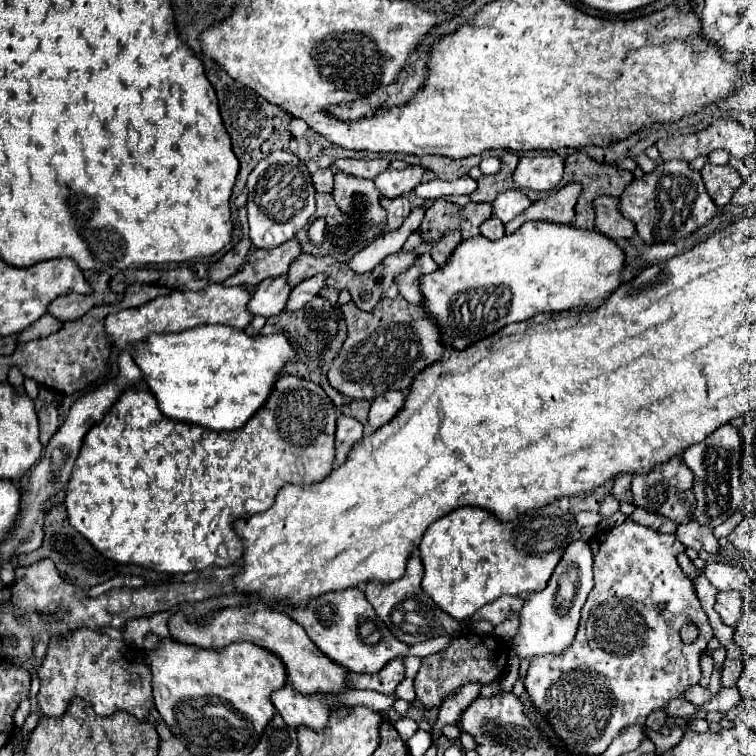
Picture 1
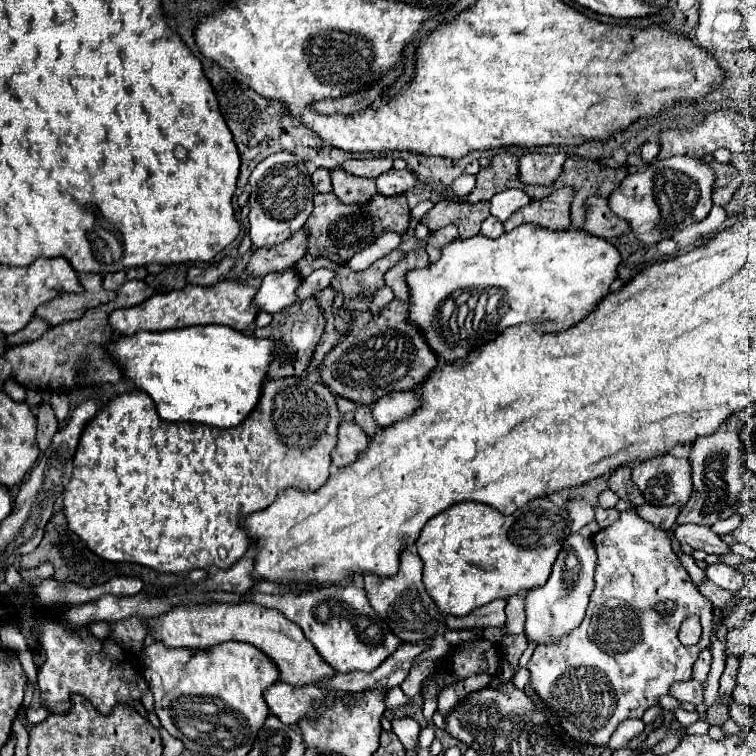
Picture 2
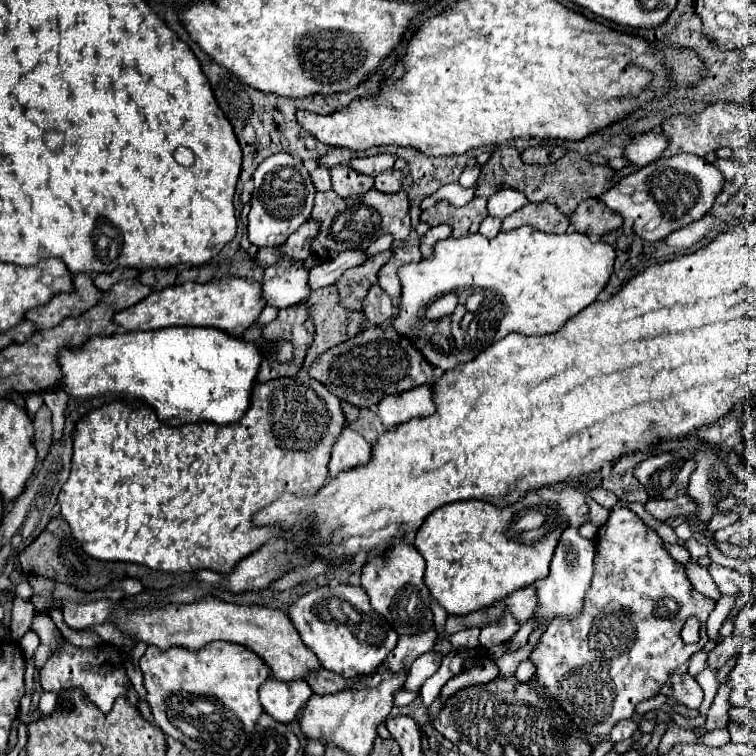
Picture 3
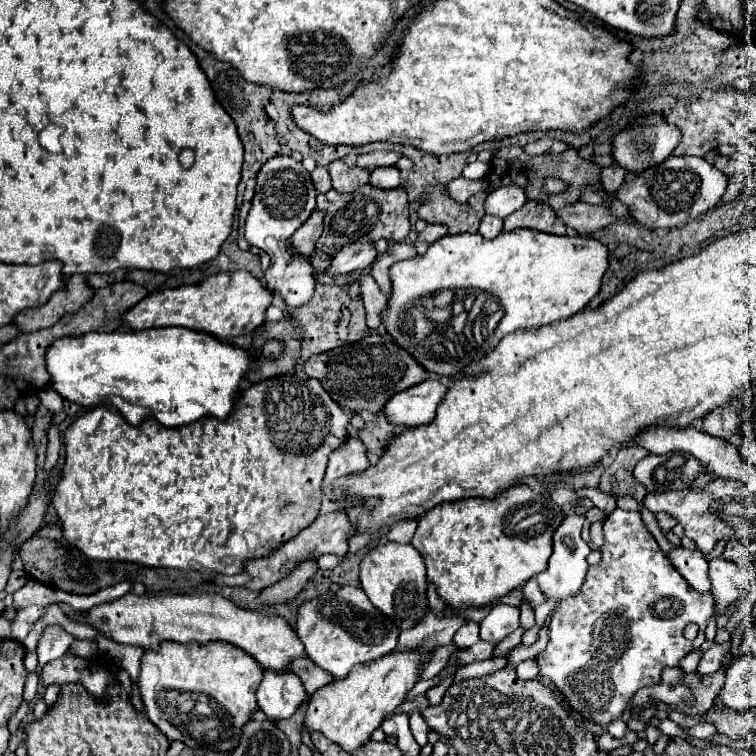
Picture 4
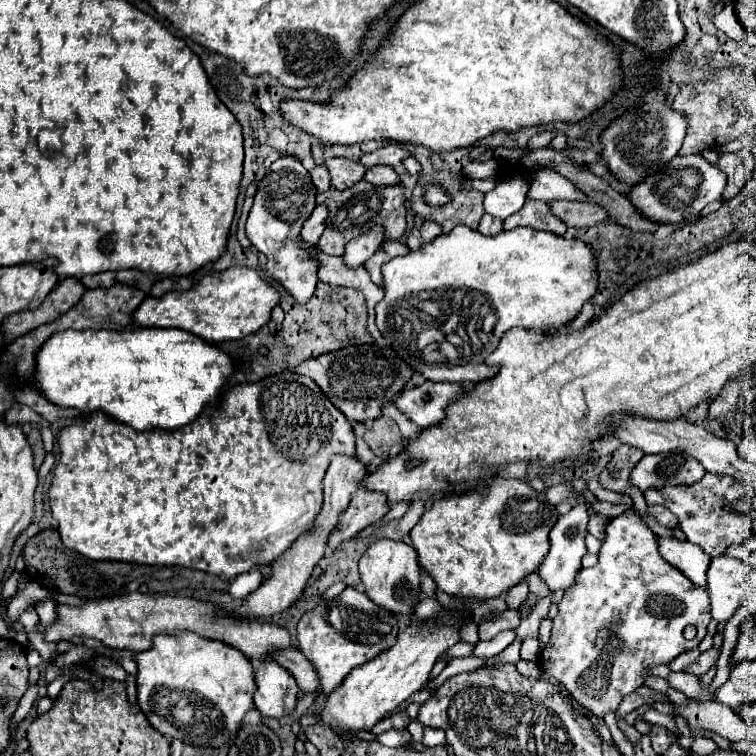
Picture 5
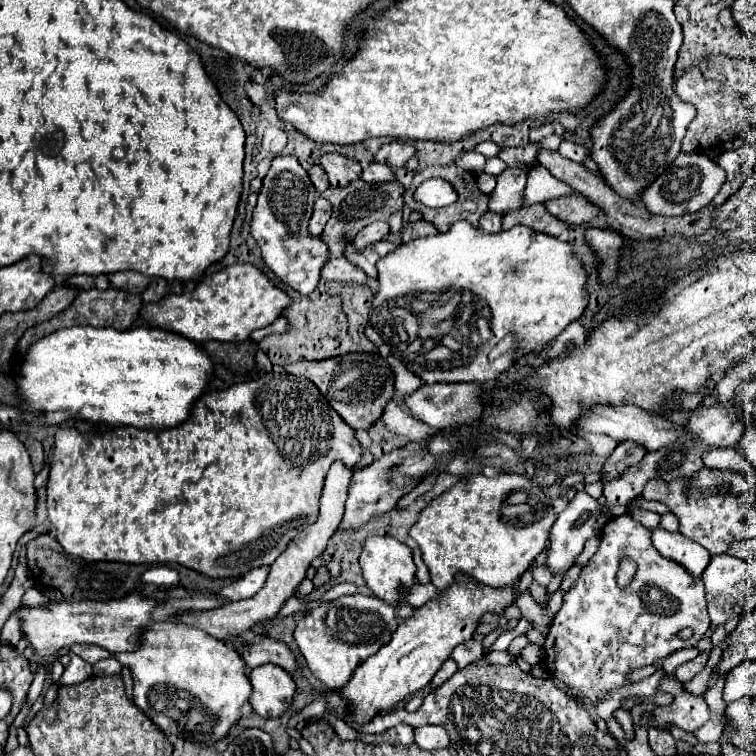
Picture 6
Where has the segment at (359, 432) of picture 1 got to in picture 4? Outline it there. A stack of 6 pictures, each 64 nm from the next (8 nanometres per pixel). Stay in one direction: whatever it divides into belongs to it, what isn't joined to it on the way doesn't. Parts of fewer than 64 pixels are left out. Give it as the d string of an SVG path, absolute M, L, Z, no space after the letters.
M348 434L346 442L330 454L324 484L330 486L336 478L348 476L348 474L354 474L354 472L362 472L368 466L370 466L368 448L364 446L364 442L360 438Z

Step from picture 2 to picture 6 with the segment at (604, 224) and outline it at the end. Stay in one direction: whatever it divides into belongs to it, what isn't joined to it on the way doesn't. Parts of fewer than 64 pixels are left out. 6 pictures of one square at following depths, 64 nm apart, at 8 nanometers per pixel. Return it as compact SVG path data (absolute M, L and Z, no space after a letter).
M576 194L550 200L544 206L552 216L564 220L566 224L588 224L602 212L596 204L592 204L584 196L576 196Z

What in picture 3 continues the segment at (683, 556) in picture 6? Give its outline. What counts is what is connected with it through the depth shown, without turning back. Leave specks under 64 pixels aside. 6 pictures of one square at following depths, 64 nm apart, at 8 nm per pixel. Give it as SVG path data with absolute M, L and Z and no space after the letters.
M692 560L692 562L686 566L686 572L688 572L688 578L690 578L692 586L694 586L700 594L712 598L714 602L722 598L722 596L720 596L720 590L718 590L716 584L710 580L710 574L708 574L706 568L698 566L698 564Z

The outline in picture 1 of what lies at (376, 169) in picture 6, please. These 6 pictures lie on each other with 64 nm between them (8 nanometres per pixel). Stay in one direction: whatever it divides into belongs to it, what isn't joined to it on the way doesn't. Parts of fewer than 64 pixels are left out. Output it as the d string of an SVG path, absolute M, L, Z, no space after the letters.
M408 166L404 170L388 168L380 176L374 178L374 184L382 196L396 198L396 196L404 196L412 192L418 184L432 180L432 178L434 178L434 172L430 172L424 166Z

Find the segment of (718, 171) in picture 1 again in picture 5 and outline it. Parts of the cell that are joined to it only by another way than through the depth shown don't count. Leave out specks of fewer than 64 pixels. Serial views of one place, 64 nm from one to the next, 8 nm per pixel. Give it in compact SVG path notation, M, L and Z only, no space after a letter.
M738 150L734 154L720 154L718 168L728 176L728 184L722 194L722 200L732 200L736 194L740 194L740 190L752 176L754 158L748 150Z

